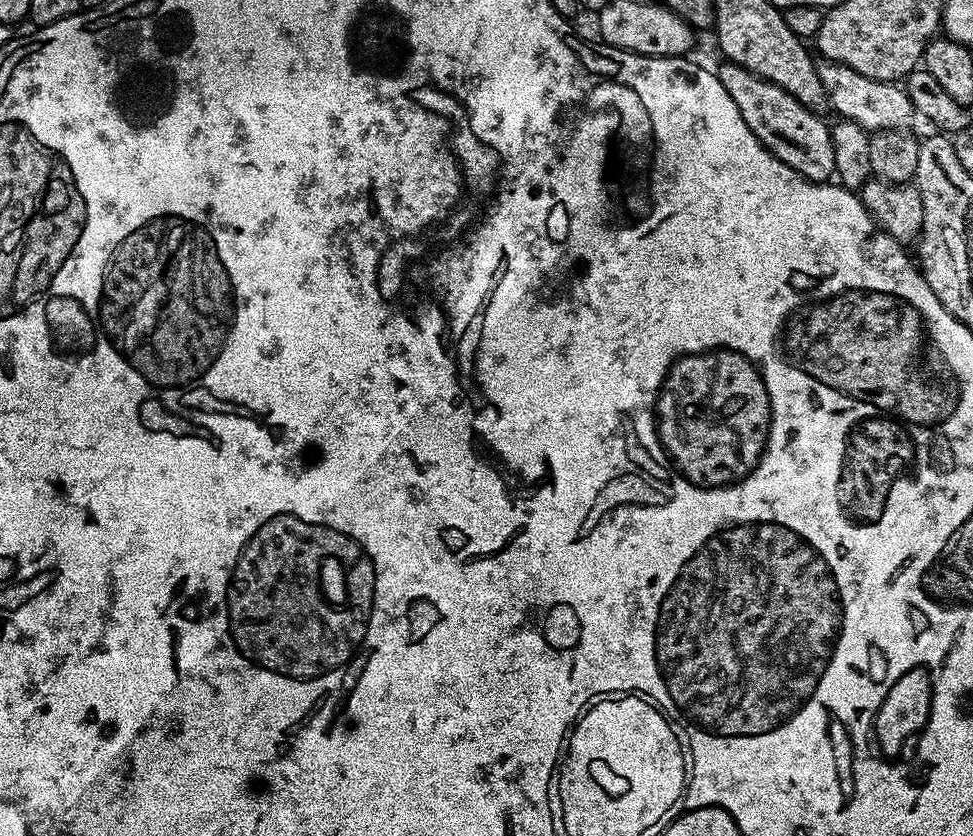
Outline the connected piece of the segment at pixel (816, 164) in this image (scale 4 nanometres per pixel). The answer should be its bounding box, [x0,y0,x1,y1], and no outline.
[715,62,836,181]

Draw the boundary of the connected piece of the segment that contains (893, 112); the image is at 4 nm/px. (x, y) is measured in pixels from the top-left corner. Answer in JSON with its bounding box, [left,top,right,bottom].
[816,62,914,134]

